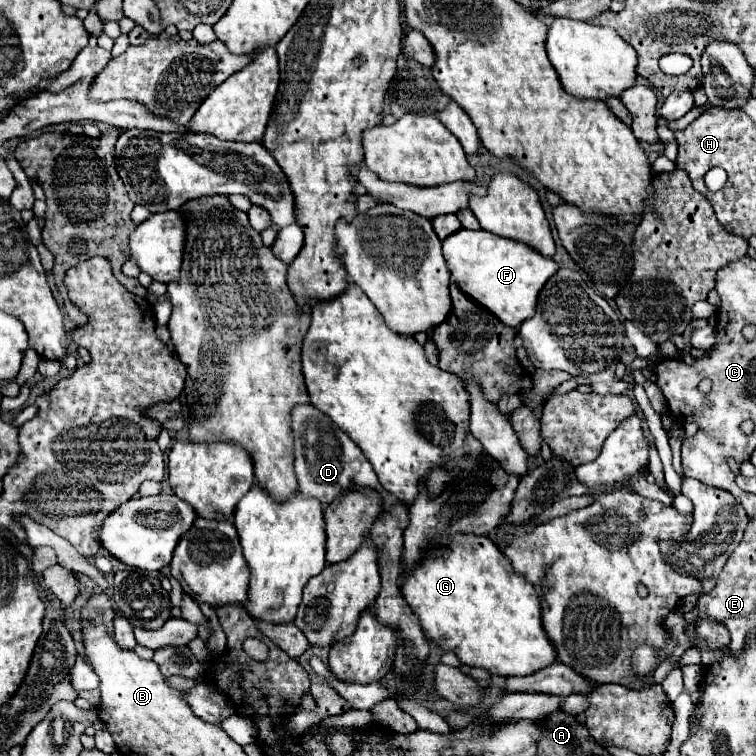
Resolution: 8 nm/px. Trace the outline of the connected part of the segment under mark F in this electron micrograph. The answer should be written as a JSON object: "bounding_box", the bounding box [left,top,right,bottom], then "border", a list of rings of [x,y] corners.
{"bounding_box":[443,228,559,328],"border":[[[461,228],[459,232],[447,236],[443,240],[443,256],[459,288],[463,288],[463,292],[467,292],[487,310],[495,312],[503,324],[513,328],[535,314],[539,290],[559,270],[559,264],[553,258],[539,254],[523,242],[497,236],[483,228]]]}

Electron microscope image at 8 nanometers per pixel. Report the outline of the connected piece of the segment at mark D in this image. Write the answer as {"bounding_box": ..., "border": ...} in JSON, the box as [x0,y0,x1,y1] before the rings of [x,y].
{"bounding_box":[291,404,377,504],"border":[[[299,404],[291,410],[293,418],[293,452],[295,452],[295,474],[301,492],[307,492],[307,496],[319,498],[323,504],[329,504],[337,496],[343,496],[349,490],[355,488],[375,488],[377,476],[369,460],[363,456],[361,448],[349,440],[343,430],[335,426],[333,434],[333,422],[325,422],[325,414],[317,410],[311,404]]]}

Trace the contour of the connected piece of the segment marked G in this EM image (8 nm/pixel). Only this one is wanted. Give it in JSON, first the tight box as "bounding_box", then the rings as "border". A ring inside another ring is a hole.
{"bounding_box":[401,536,557,676],"border":[[[457,536],[447,544],[447,548],[431,552],[415,572],[409,572],[403,580],[401,592],[413,614],[419,618],[425,636],[443,650],[455,652],[463,664],[485,668],[497,676],[525,676],[553,664],[557,660],[557,652],[543,628],[541,600],[533,584],[509,564],[511,562],[501,554],[491,538]]]}

